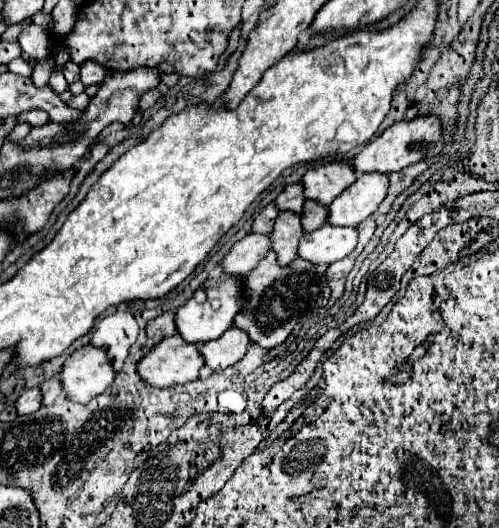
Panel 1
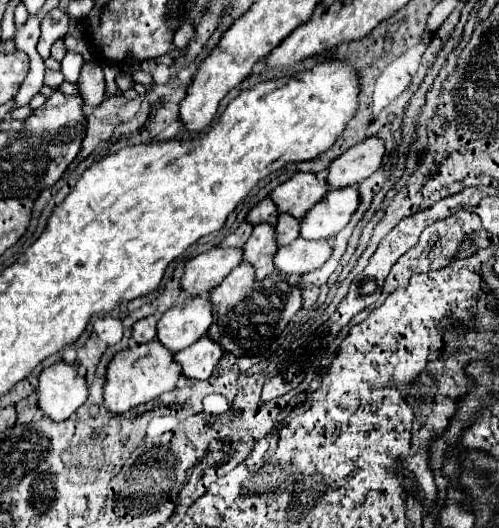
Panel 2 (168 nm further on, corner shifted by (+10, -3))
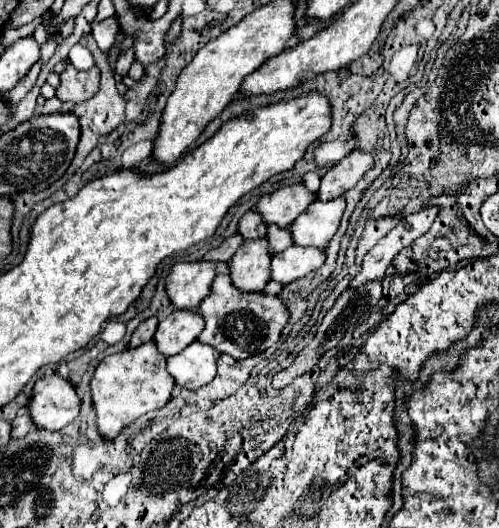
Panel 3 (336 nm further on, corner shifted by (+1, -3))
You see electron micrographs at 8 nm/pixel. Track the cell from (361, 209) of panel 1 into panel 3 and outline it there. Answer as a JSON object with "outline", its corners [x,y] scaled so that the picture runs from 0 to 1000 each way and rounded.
{"outline":[[[633,377],[585,426],[585,449],[593,464],[605,468],[657,468],[661,453],[681,430],[685,407],[693,396],[693,377],[661,377],[641,381]]]}

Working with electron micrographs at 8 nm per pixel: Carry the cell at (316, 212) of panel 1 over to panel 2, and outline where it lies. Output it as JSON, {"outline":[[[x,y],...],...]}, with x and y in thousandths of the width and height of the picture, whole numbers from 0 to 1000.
{"outline":[[[563,403],[551,426],[551,456],[555,464],[579,464],[583,456],[591,456],[599,449],[599,426],[603,419],[587,415],[575,403]]]}

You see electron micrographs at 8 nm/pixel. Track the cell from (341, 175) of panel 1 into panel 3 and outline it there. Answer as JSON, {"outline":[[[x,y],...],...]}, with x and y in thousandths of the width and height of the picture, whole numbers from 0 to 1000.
{"outline":[[[597,347],[597,350],[565,354],[541,369],[529,369],[509,396],[521,400],[525,411],[533,411],[533,422],[577,430],[633,377],[637,377],[633,366],[625,366],[609,347]]]}

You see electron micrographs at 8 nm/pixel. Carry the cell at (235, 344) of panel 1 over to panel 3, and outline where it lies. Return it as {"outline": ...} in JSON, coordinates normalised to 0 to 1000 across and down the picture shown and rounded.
{"outline":[[[389,646],[377,661],[337,676],[337,706],[357,729],[393,741],[433,714],[437,672],[441,669],[429,657]]]}

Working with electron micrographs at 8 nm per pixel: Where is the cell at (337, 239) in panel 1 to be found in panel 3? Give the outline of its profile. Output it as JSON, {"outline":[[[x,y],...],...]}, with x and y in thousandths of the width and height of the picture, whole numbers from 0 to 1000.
{"outline":[[[585,464],[545,487],[545,528],[565,532],[565,536],[593,532],[593,528],[641,509],[649,502],[649,494],[653,494],[649,472]]]}

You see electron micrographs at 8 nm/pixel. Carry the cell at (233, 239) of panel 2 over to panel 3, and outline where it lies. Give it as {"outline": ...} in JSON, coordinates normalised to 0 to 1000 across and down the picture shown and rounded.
{"outline":[[[473,441],[473,445],[465,445],[465,449],[457,449],[445,464],[437,464],[433,472],[425,472],[425,475],[417,475],[413,483],[409,483],[409,491],[421,491],[421,494],[461,494],[465,491],[465,483],[477,475],[477,468],[489,460],[489,449],[481,445],[481,441]]]}

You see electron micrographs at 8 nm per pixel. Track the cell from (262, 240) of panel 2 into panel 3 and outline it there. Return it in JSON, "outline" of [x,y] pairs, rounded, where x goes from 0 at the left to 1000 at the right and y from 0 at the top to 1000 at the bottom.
{"outline":[[[533,449],[489,456],[461,491],[461,521],[469,540],[485,551],[529,551],[541,532],[541,494],[545,483]]]}

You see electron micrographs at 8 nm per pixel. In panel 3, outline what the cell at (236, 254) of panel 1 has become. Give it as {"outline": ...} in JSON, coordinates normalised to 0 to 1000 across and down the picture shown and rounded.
{"outline":[[[389,494],[353,498],[337,521],[337,563],[357,585],[397,585],[421,559],[425,536],[441,509],[457,502],[445,494]]]}

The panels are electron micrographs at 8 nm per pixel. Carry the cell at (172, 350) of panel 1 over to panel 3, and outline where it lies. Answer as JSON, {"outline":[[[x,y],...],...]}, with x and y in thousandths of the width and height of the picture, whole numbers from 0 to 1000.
{"outline":[[[309,646],[277,657],[253,661],[244,669],[212,672],[180,722],[184,756],[196,790],[196,816],[212,831],[228,831],[248,809],[269,801],[281,786],[329,771],[349,737],[349,714],[333,703],[333,676],[317,665]]]}

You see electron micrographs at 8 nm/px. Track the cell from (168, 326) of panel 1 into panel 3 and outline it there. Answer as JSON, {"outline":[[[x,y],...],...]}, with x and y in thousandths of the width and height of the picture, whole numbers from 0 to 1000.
{"outline":[[[301,600],[301,604],[285,608],[277,616],[277,623],[265,631],[261,657],[281,657],[281,653],[305,646],[309,642],[309,631],[313,631],[313,619],[317,619],[317,604],[313,600]]]}

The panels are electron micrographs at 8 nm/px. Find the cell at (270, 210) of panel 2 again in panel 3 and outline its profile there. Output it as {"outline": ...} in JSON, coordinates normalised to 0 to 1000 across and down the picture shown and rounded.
{"outline":[[[497,400],[477,426],[477,438],[485,441],[489,453],[513,453],[513,449],[529,449],[537,438],[533,419],[525,415],[525,407],[517,400]]]}

